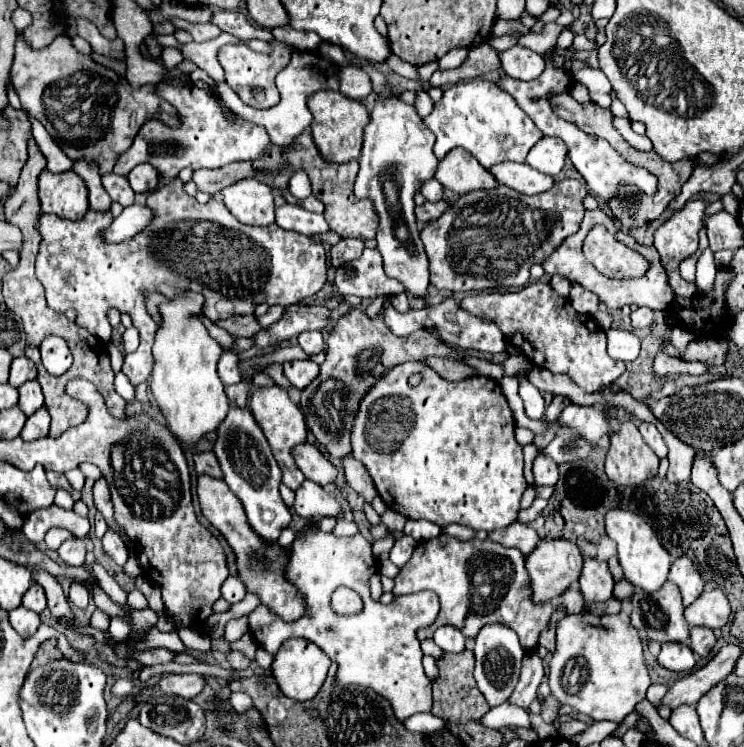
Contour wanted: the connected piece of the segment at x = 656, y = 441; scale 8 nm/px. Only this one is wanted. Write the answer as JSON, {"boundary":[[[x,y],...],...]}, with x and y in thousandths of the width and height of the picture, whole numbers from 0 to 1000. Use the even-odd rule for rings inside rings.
{"boundary":[[[862,566],[862,569],[859,569],[859,577],[862,577],[867,593],[883,606],[883,612],[897,612],[897,596],[894,596],[891,585],[886,582],[886,577],[880,574],[880,569]]]}

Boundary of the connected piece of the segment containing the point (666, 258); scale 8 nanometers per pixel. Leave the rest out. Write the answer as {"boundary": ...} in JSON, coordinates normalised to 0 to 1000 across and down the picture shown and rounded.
{"boundary":[[[931,266],[923,269],[923,274],[915,282],[907,282],[883,309],[880,309],[880,333],[888,341],[888,352],[897,360],[897,371],[899,371],[899,382],[905,384],[905,390],[915,398],[934,398],[937,395],[937,384],[931,379],[923,379],[915,365],[913,365],[913,352],[921,349],[921,344],[934,341],[937,331],[940,331],[940,307],[942,307],[942,293],[945,293],[945,280],[948,280],[948,269],[945,266]]]}

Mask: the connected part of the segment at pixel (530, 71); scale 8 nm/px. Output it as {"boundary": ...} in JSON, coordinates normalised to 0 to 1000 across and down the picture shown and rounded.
{"boundary":[[[692,60],[673,71],[673,92],[690,106],[714,108],[733,95],[733,79],[716,71],[714,66],[703,66]]]}

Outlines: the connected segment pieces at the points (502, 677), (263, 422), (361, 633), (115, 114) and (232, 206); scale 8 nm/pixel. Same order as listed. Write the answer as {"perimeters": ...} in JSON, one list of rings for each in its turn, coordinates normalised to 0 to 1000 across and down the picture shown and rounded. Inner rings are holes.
{"perimeters":[[[[673,834],[652,837],[638,855],[636,871],[638,871],[638,912],[644,917],[644,925],[652,930],[652,936],[660,946],[679,941],[687,933],[687,928],[698,912],[700,882],[706,877],[698,863],[695,847]]],[[[367,515],[367,518],[343,521],[337,529],[337,537],[335,537],[335,548],[364,596],[364,604],[367,604],[367,609],[378,625],[378,633],[380,633],[380,647],[397,657],[399,649],[405,649],[405,644],[410,641],[410,636],[397,622],[391,604],[394,604],[394,598],[410,593],[410,588],[413,588],[413,569],[410,569],[410,561],[407,561],[402,545],[388,534],[386,521]]],[[[410,700],[405,708],[407,716],[399,719],[391,730],[391,751],[388,751],[388,778],[410,797],[413,821],[397,834],[380,834],[378,826],[367,823],[356,810],[348,810],[343,818],[332,823],[335,842],[340,855],[370,877],[380,858],[391,853],[407,853],[423,861],[431,871],[440,874],[445,885],[456,890],[450,904],[450,917],[469,920],[485,917],[501,922],[507,930],[517,933],[536,965],[558,957],[579,952],[579,909],[571,904],[566,890],[566,861],[560,855],[560,842],[579,837],[590,823],[590,805],[585,794],[566,791],[555,797],[534,799],[531,807],[515,810],[504,807],[496,797],[496,772],[507,767],[504,743],[499,738],[499,727],[488,716],[477,719],[453,719],[450,714],[437,714],[421,700]],[[456,786],[472,786],[488,802],[488,818],[472,826],[456,826],[445,818],[442,802],[445,794]]],[[[24,46],[17,90],[15,90],[15,111],[23,119],[31,146],[58,165],[58,170],[79,191],[85,205],[98,216],[128,216],[136,234],[152,229],[160,205],[168,205],[176,197],[179,183],[195,165],[195,157],[198,159],[216,157],[224,167],[238,167],[238,149],[224,135],[219,135],[206,124],[206,114],[192,114],[190,119],[179,119],[168,103],[152,98],[144,90],[136,90],[122,76],[112,76],[98,63],[90,47],[77,47],[66,63],[50,68],[39,62],[28,46]]],[[[329,240],[308,248],[302,256],[297,256],[297,264],[305,280],[329,301],[370,299],[367,256],[343,240]]]]}

